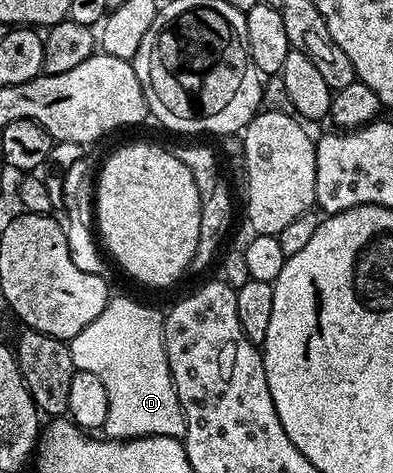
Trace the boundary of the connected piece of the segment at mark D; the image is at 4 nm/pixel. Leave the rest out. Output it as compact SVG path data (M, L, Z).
M115 295L106 303L104 310L80 334L76 334L68 343L72 362L79 372L96 374L108 394L108 418L104 429L111 440L134 440L138 436L176 436L186 435L186 423L178 395L174 389L174 379L168 366L166 347L162 337L164 316L160 311L141 304L138 300L129 300L126 296Z

